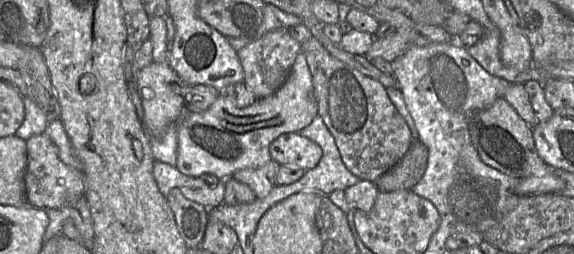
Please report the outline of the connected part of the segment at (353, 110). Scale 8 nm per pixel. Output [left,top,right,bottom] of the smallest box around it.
[301,36,412,181]

